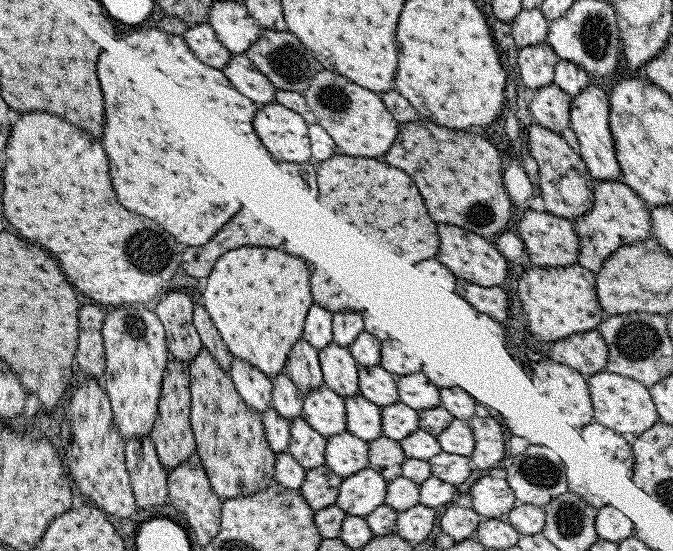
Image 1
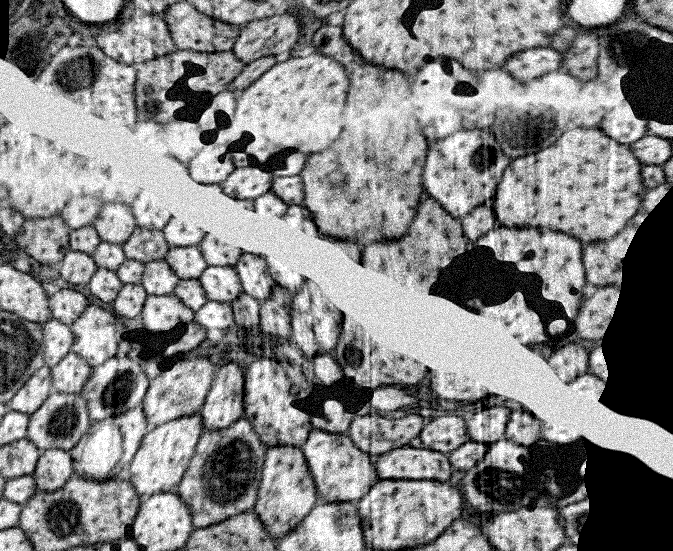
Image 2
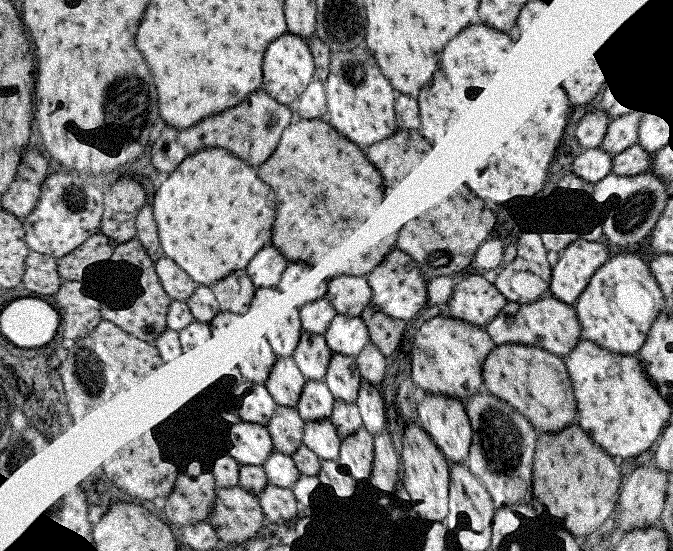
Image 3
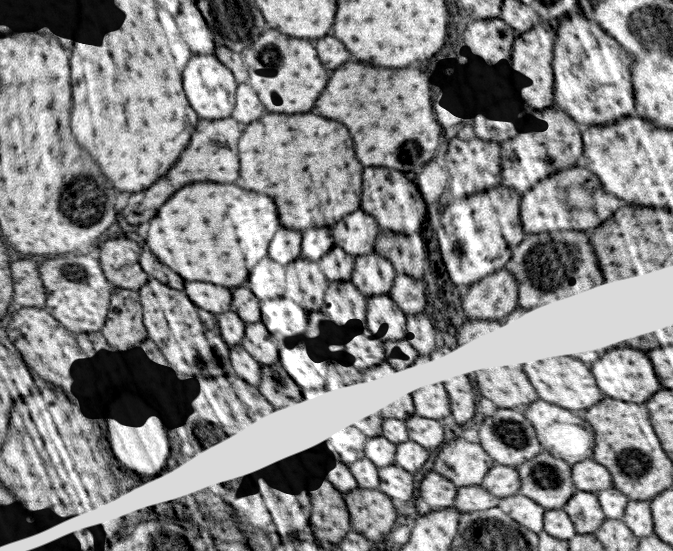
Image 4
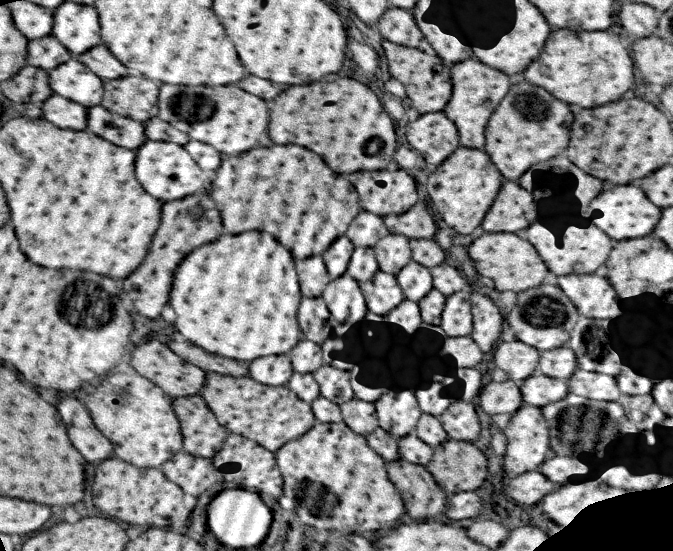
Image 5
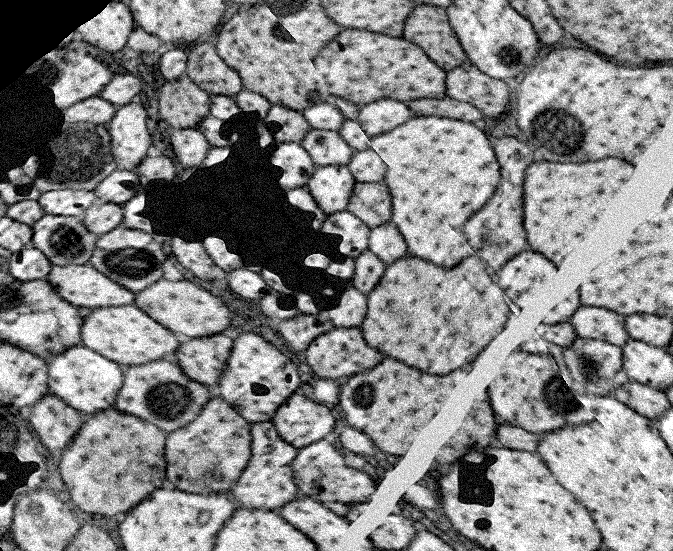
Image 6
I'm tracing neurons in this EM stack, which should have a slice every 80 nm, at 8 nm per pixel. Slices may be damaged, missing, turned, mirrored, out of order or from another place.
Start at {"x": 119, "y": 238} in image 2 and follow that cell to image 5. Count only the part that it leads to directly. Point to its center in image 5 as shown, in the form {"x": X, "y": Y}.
{"x": 398, "y": 412}

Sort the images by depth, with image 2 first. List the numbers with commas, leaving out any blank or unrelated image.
2, 4, 3, 1, 6, 5

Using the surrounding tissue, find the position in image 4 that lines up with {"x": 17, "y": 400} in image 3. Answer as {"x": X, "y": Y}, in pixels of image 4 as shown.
{"x": 191, "y": 533}

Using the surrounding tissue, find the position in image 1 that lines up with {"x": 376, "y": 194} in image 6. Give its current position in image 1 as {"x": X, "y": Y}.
{"x": 295, "y": 369}

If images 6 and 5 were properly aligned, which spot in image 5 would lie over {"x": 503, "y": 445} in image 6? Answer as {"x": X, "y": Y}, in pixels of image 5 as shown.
{"x": 275, "y": 83}

